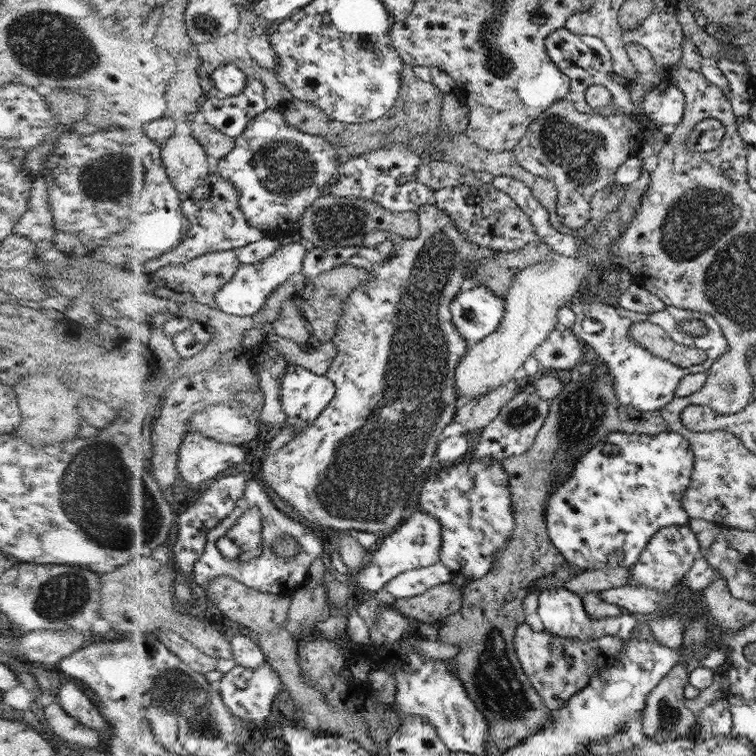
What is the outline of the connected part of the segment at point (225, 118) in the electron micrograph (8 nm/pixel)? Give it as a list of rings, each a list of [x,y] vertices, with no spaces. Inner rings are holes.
[[[254,78],[239,95],[203,98],[199,108],[208,123],[237,139],[244,134],[250,121],[268,110],[266,84]]]

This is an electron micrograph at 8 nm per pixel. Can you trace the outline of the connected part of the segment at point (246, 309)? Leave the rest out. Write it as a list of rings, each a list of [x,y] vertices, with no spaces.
[[[295,242],[291,245],[283,245],[274,256],[270,256],[266,260],[243,264],[232,282],[217,294],[217,301],[221,309],[238,316],[258,314],[260,310],[264,310],[268,296],[276,292],[276,288],[284,286],[286,280],[290,280],[296,272],[302,272],[308,251],[309,248],[306,243]]]

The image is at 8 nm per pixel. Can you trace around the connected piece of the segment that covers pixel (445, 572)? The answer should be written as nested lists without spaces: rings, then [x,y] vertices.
[[[438,562],[432,566],[407,570],[387,582],[384,590],[390,591],[395,598],[410,598],[425,593],[433,586],[448,583],[454,576],[454,571]]]

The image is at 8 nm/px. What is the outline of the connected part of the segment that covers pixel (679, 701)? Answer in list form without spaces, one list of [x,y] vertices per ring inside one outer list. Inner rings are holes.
[[[681,663],[672,666],[672,670],[660,680],[658,686],[647,696],[646,705],[641,712],[642,715],[642,732],[649,736],[651,740],[664,742],[665,740],[674,740],[681,736],[688,735],[695,726],[695,717],[684,705],[683,695],[684,687],[689,682],[690,668],[687,664]]]

